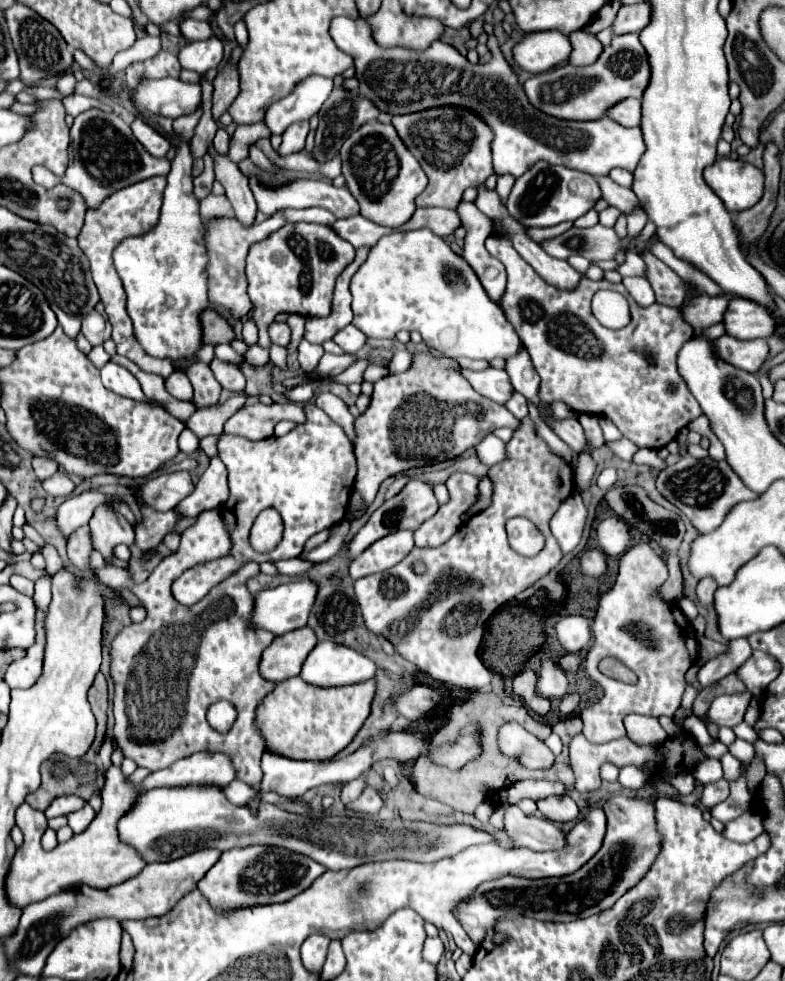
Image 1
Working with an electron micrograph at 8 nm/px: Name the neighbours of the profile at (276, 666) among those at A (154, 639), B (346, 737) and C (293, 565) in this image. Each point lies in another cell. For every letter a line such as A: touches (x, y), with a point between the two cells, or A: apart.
A: touches (259, 662)
B: touches (287, 678)
C: apart

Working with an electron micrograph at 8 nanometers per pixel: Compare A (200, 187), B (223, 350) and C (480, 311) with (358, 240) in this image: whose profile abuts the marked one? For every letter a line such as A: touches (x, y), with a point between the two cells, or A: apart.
A: apart
B: apart
C: touches (384, 235)

